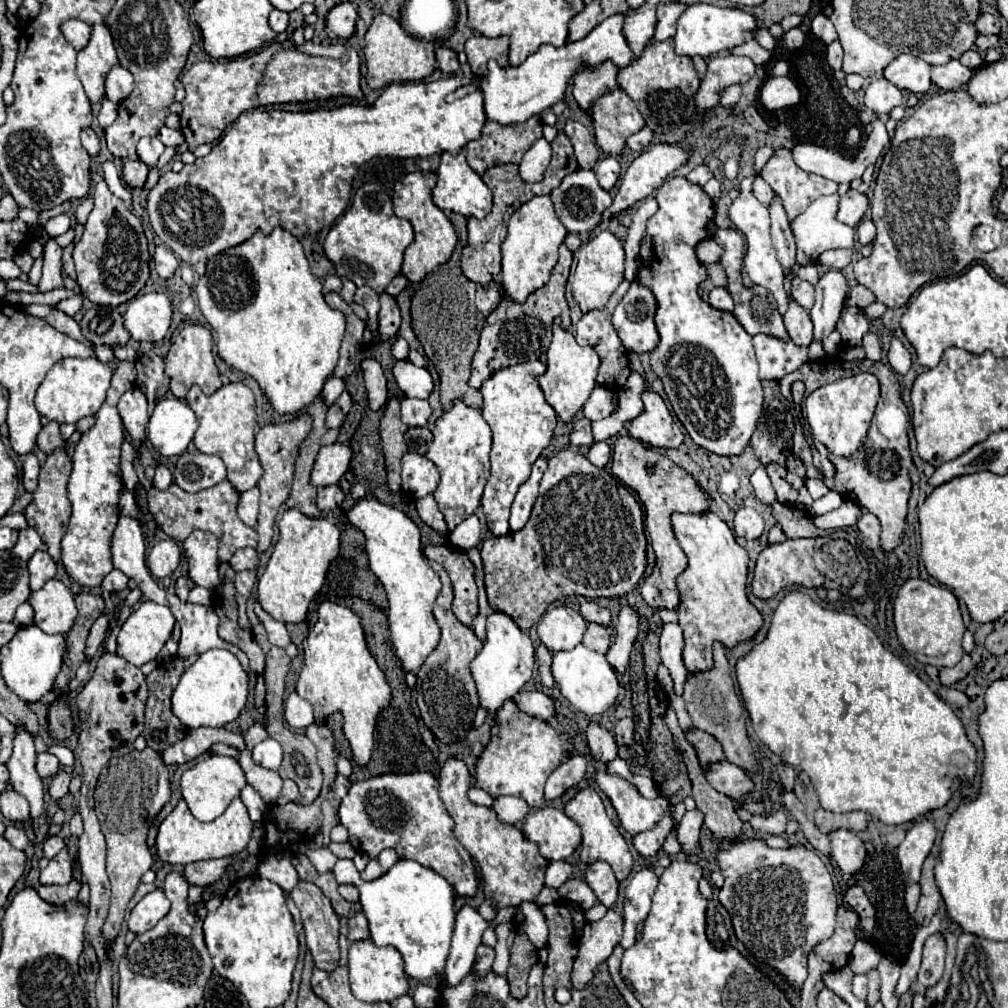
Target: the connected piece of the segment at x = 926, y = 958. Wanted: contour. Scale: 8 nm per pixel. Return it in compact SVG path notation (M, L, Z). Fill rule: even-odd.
M937 932L925 940L923 946L923 962L919 970L919 982L929 988L939 982L945 970L945 938Z

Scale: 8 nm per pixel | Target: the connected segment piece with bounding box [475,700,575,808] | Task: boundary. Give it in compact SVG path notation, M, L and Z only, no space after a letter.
M507 700L495 714L491 726L491 740L475 762L475 786L497 796L523 798L529 808L545 808L543 788L549 774L573 756L573 740L549 722L527 716L519 710L515 700Z

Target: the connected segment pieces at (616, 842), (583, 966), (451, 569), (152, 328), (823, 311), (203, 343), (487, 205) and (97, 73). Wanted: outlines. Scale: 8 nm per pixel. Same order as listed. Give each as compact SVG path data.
M591 788L579 790L575 794L575 798L565 806L565 814L581 826L581 832L583 832L581 862L591 864L591 862L597 862L597 860L605 860L613 866L617 880L623 882L633 868L633 856L631 856L631 850L629 850L625 838L619 834L619 830L613 826L611 818L605 814L605 808L603 808L603 802L601 802L599 794Z
M607 910L607 914L599 922L587 922L579 940L579 956L573 964L571 982L575 988L583 988L591 982L593 970L597 964L605 962L613 948L619 944L623 934L624 920L615 910Z
M427 546L423 548L425 558L439 562L453 584L455 600L453 600L453 614L465 626L473 626L473 618L479 614L477 602L477 584L475 584L475 566L457 546Z
M161 292L135 296L129 302L123 318L131 338L159 344L171 324L171 300Z
M829 270L819 278L819 284L815 286L815 304L809 310L815 332L813 332L813 342L809 344L809 354L813 362L819 362L825 358L825 352L821 348L821 338L829 336L835 330L835 324L839 320L839 314L843 310L845 296L849 292L847 280L841 272Z
M185 326L179 332L169 354L165 356L165 376L169 376L171 380L171 392L175 398L183 400L191 386L199 386L203 394L213 394L217 388L221 388L219 372L211 354L211 344L213 344L211 332L205 326Z
M465 148L457 156L451 156L449 152L443 152L441 164L439 164L439 170L437 170L437 186L433 188L433 202L443 212L457 212L457 214L463 214L465 218L471 218L471 216L485 218L491 212L491 208L493 208L491 190L469 168L465 156L467 156L467 150Z
M105 22L95 24L91 30L89 44L77 56L77 76L83 82L85 94L91 102L103 96L103 78L107 70L115 66L117 52L113 46L113 36Z

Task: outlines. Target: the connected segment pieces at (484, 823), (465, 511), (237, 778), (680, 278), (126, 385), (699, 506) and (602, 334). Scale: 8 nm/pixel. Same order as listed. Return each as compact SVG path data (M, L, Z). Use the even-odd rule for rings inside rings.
M449 760L443 764L439 774L439 792L441 800L455 820L455 836L467 848L467 852L477 860L483 882L485 882L485 896L497 902L497 908L503 906L517 906L527 900L535 900L543 888L543 874L547 868L547 860L539 854L533 842L527 842L521 830L515 826L507 826L497 820L493 808L471 804L468 789L471 784L471 774L463 760ZM513 850L513 854L509 854Z
M455 402L455 406L437 418L433 428L433 444L429 444L427 458L437 466L441 482L433 492L439 510L445 516L449 530L455 530L463 520L475 514L481 504L481 494L489 478L489 452L491 452L491 428L483 420L481 412Z
M211 754L205 760L199 760L191 768L187 768L181 776L181 792L183 800L187 802L191 814L201 822L211 822L225 812L233 798L239 796L239 790L247 784L245 774L235 758L229 756L215 756Z
M685 176L667 178L657 190L655 200L659 210L647 220L647 230L641 240L639 250L639 272L637 282L649 288L655 296L655 326L659 334L659 344L651 352L651 368L661 378L673 412L687 428L693 442L717 456L739 456L745 446L749 446L751 434L757 428L757 420L763 412L763 388L759 380L759 366L755 360L755 350L751 336L729 312L715 310L699 296L699 284L707 278L707 268L697 258L695 248L699 242L709 240L709 226L715 220L713 198L697 184L689 182Z
M119 362L117 370L113 372L107 400L95 414L97 418L95 426L81 436L73 452L73 470L67 486L69 500L73 504L73 514L67 524L67 532L61 540L61 562L67 576L85 588L101 586L103 578L113 570L111 540L119 520L119 496L123 490L123 476L119 464L121 464L121 444L125 440L123 420L117 412L117 402L121 394L133 386L133 380L135 380L135 364Z
M621 436L615 442L611 470L625 486L629 486L631 490L639 494L645 506L645 526L647 526L647 534L655 550L656 565L652 574L645 578L641 585L641 596L654 609L677 610L681 602L677 578L687 568L687 556L675 538L675 532L671 526L671 514L673 512L705 514L709 512L711 500L687 470L671 462L665 454L653 448L645 448L639 440L629 438L629 436Z
M623 280L619 284L619 288L613 292L613 296L609 298L609 302L607 302L605 308L601 308L601 310L589 310L587 314L583 314L583 318L577 322L577 326L573 326L573 334L575 334L577 344L591 346L599 354L599 358L601 358L601 368L599 368L599 374L597 374L597 382L613 382L613 388L615 390L619 390L627 382L627 378L631 374L627 350L623 348L619 336L615 334L615 330L611 326L611 314L613 314L615 306L621 302L621 298L625 296L627 290L629 290L629 282Z

